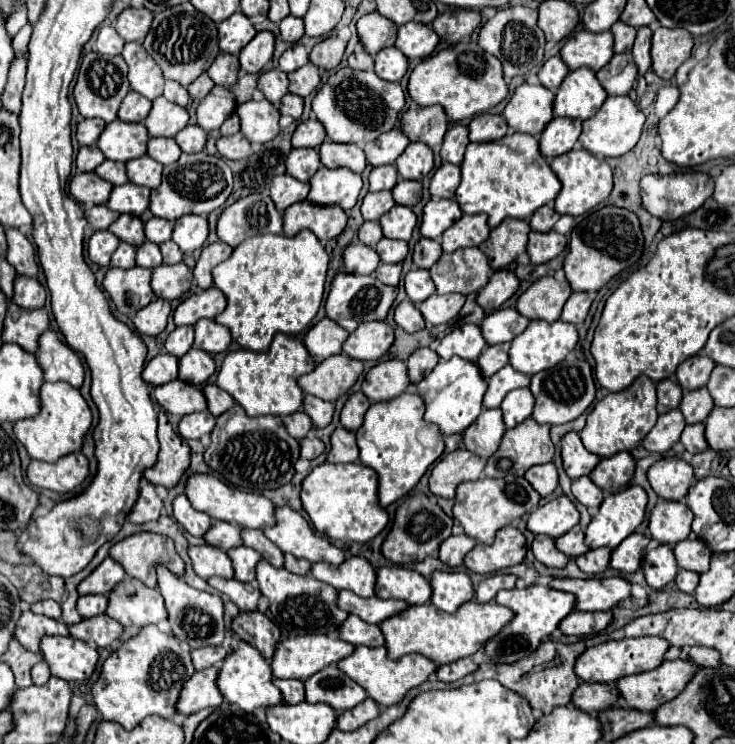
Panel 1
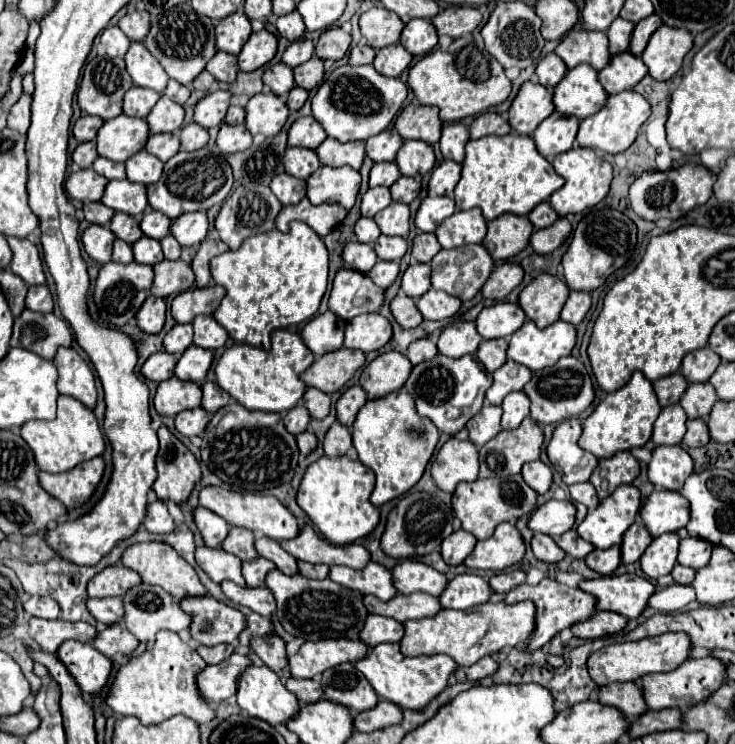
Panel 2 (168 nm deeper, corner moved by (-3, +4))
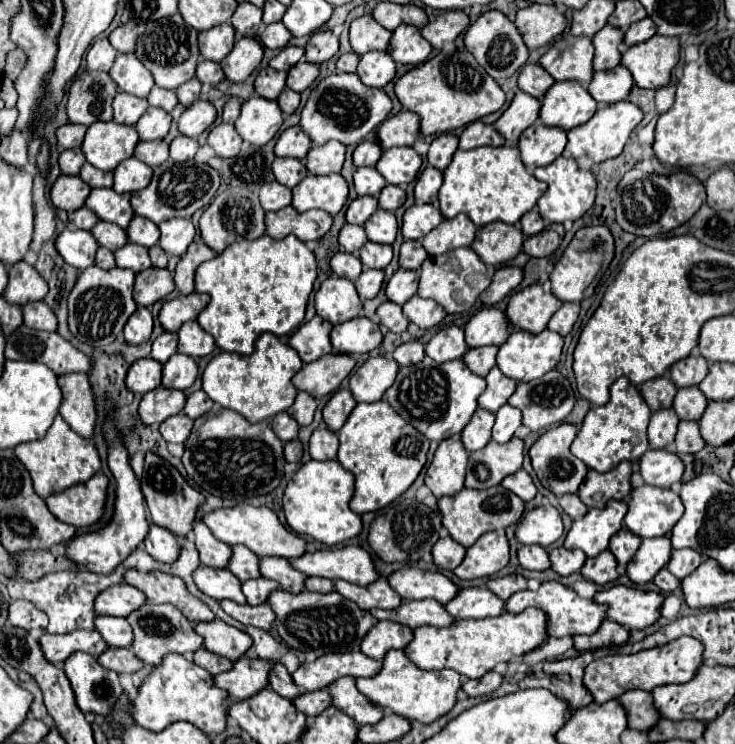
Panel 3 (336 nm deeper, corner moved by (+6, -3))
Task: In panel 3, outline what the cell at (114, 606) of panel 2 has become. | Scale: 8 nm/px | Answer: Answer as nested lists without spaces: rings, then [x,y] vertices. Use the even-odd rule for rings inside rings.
[[[100,616],[96,618],[96,630],[102,634],[106,644],[110,648],[128,648],[132,646],[134,632],[128,620],[112,618],[112,616]]]

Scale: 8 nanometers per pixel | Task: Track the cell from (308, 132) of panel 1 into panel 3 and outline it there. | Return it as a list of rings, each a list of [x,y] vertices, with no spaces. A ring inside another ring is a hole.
[[[292,126],[280,134],[274,152],[276,156],[290,156],[304,160],[310,148],[312,148],[312,140],[304,134],[304,130],[300,126]]]

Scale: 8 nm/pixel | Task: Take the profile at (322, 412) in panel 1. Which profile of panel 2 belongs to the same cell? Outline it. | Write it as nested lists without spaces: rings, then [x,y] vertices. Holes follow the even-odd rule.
[[[309,387],[303,395],[303,405],[309,409],[313,419],[325,419],[331,411],[331,397],[315,387]]]

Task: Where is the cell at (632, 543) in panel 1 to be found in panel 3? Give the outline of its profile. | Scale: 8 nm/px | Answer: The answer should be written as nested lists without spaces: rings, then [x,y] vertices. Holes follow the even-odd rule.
[[[622,528],[620,532],[616,532],[616,536],[612,536],[610,540],[610,552],[616,556],[620,566],[626,566],[628,560],[636,554],[638,546],[640,546],[640,536],[636,536],[634,532],[628,532],[628,528]]]

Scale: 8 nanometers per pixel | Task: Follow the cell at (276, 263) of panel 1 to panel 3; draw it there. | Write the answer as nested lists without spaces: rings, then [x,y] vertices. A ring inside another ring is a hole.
[[[264,234],[256,240],[234,242],[224,252],[216,254],[212,260],[196,268],[196,278],[194,278],[196,292],[210,294],[210,304],[198,314],[198,324],[208,334],[214,336],[218,348],[228,352],[238,352],[238,354],[252,354],[254,342],[258,340],[260,334],[272,332],[276,336],[284,336],[294,332],[300,326],[300,322],[304,320],[308,296],[314,288],[314,280],[316,280],[314,254],[296,236],[272,240],[270,236]]]

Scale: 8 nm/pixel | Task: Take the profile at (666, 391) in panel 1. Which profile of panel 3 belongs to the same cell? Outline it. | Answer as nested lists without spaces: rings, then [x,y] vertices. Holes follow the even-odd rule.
[[[660,376],[656,380],[648,380],[648,382],[644,382],[640,386],[640,394],[644,396],[644,400],[646,400],[646,404],[650,406],[652,412],[672,406],[676,390],[678,388],[672,384],[672,380],[668,376]]]

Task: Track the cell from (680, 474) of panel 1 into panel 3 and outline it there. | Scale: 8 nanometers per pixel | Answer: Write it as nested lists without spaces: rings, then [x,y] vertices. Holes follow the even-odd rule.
[[[646,450],[640,458],[640,468],[644,482],[660,488],[670,488],[684,474],[684,464],[678,454],[666,450]]]

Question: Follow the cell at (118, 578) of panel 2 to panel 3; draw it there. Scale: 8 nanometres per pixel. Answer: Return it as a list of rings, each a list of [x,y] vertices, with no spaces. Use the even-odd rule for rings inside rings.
[[[116,584],[116,588],[106,588],[96,598],[96,612],[100,616],[128,618],[134,610],[144,606],[146,596],[130,584]]]

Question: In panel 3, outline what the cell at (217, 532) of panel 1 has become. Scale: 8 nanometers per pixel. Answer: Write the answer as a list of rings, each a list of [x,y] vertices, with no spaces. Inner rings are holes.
[[[234,546],[232,552],[234,552],[234,556],[232,556],[232,564],[228,564],[228,568],[238,576],[240,582],[260,578],[260,558],[252,550],[248,550],[244,546]]]

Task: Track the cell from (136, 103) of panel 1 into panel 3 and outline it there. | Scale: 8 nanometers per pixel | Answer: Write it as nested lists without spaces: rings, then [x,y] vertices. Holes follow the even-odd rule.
[[[118,92],[114,98],[114,120],[120,124],[134,126],[146,110],[148,110],[148,102],[132,94]]]

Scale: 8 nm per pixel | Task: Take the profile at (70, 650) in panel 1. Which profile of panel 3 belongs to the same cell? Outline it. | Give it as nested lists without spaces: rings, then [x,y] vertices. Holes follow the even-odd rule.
[[[76,652],[64,662],[64,672],[76,694],[76,704],[82,712],[92,712],[100,716],[112,714],[114,704],[122,696],[118,674],[106,670],[98,664],[94,656]]]

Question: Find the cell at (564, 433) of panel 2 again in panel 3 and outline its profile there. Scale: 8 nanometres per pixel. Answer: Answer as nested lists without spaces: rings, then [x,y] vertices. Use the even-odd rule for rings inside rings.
[[[560,424],[548,432],[544,432],[530,448],[530,462],[532,462],[532,468],[540,480],[540,484],[544,488],[548,488],[550,492],[554,492],[556,496],[562,496],[562,494],[568,494],[568,492],[578,492],[588,468],[582,460],[578,460],[572,452],[570,452],[570,446],[574,442],[578,434],[578,428],[574,424]]]

